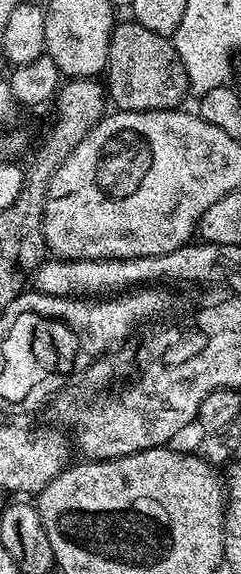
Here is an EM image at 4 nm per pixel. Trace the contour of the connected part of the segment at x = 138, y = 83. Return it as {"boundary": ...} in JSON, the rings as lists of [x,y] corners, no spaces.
{"boundary":[[[133,19],[119,20],[115,24],[108,47],[104,86],[113,108],[124,113],[177,109],[190,93],[188,75],[173,40],[148,31],[148,27],[140,27]]]}

